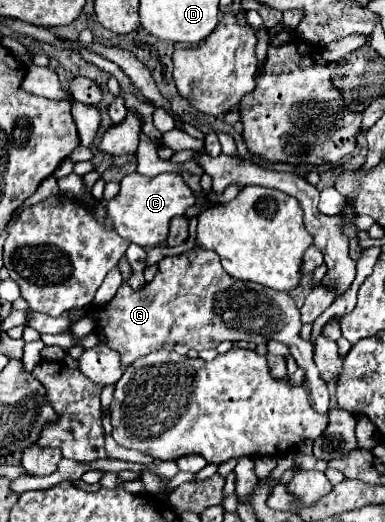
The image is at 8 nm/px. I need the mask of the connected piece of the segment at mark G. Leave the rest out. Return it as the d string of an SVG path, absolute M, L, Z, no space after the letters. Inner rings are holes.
M194 247L180 255L164 257L158 263L158 273L152 283L146 283L140 291L132 291L128 285L122 285L114 295L114 299L102 307L102 311L90 309L88 313L98 323L96 333L100 335L102 331L102 343L118 351L124 365L130 365L138 357L144 357L150 351L158 351L158 349L168 349L168 351L176 351L178 355L188 355L190 349L196 349L196 351L214 349L222 341L246 341L254 345L266 345L266 341L272 341L272 339L282 341L290 347L298 367L304 369L306 373L302 385L310 395L312 409L318 413L328 413L328 389L326 389L326 383L320 379L320 373L312 361L312 351L314 351L312 343L300 337L302 323L300 323L300 311L294 299L284 291L276 291L258 283L246 283L230 277L222 269L218 253L212 249Z

